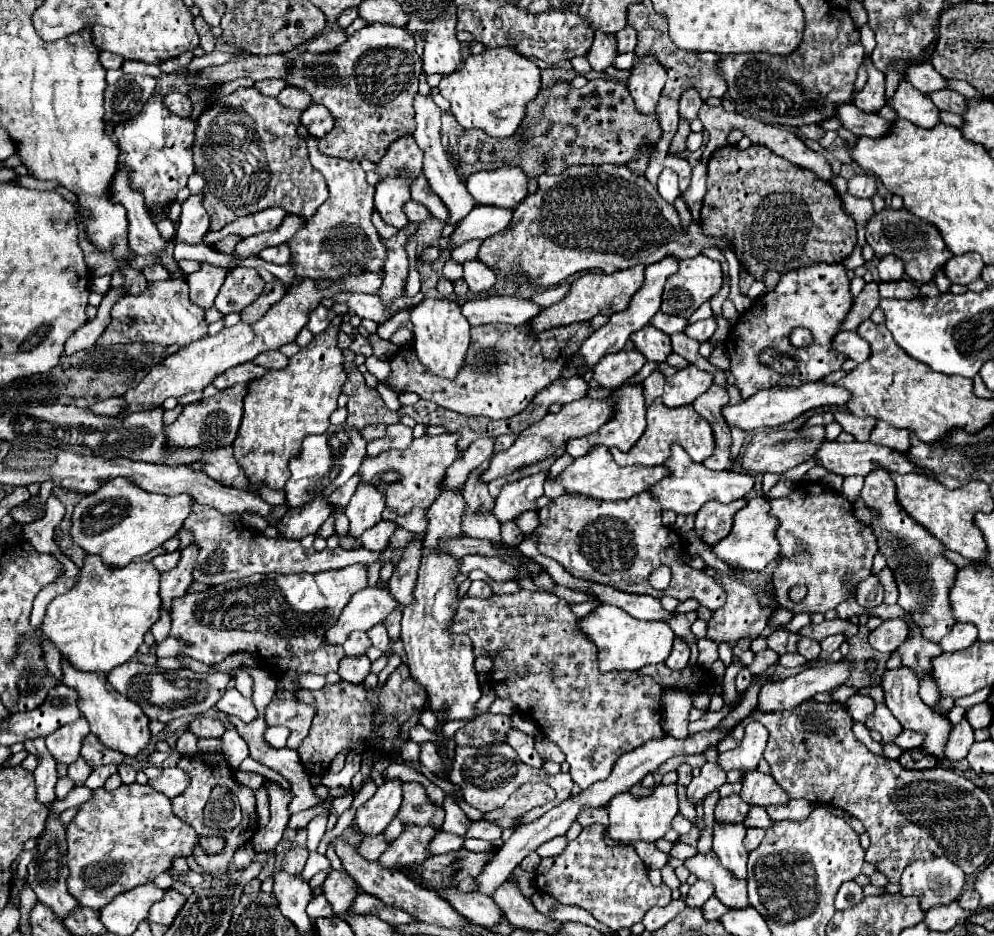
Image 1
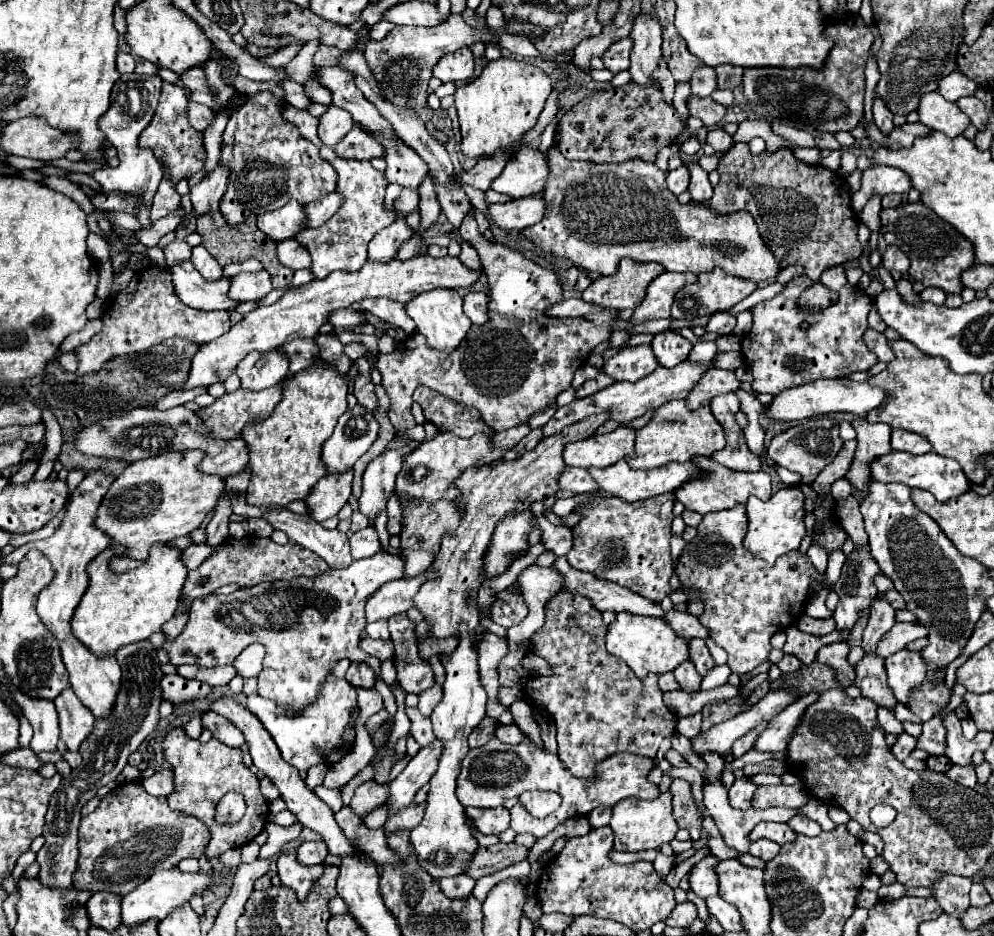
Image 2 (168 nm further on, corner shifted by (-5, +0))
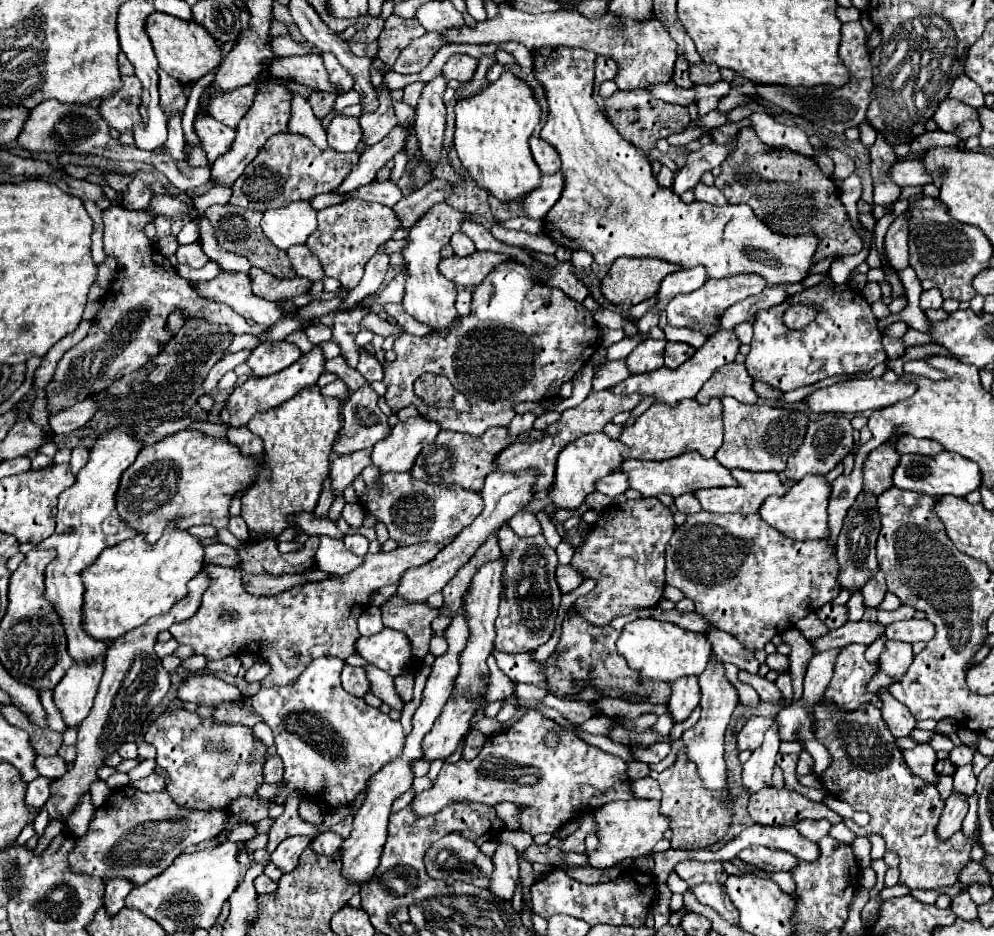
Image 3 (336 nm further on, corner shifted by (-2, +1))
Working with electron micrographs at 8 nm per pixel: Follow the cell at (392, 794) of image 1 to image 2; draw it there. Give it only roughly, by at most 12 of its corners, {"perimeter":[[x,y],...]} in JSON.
{"perimeter":[[443,743],[423,747],[389,783],[391,813],[405,809],[439,767]]}

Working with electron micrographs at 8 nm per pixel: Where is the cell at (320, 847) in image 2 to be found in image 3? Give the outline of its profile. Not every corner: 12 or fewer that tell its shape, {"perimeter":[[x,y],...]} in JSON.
{"perimeter":[[322,832],[312,838],[310,846],[320,854],[334,854],[342,836]]}

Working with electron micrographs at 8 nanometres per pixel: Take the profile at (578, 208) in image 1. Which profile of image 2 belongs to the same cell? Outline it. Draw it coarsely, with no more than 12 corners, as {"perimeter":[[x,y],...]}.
{"perimeter":[[553,143],[541,253],[767,281],[751,213],[681,205],[655,163]]}

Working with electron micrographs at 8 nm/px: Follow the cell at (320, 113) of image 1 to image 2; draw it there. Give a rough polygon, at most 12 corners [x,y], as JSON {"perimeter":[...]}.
{"perimeter":[[331,105],[319,119],[319,137],[335,147],[355,123]]}

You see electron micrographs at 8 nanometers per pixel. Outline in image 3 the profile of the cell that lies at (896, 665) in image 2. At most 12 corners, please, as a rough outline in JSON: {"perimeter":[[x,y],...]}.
{"perimeter":[[886,640],[880,670],[902,678],[912,664],[912,646]]}

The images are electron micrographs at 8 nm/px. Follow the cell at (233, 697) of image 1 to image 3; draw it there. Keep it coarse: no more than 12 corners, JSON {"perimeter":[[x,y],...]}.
{"perimeter":[[322,656],[250,698],[290,790],[352,804],[402,724]]}

